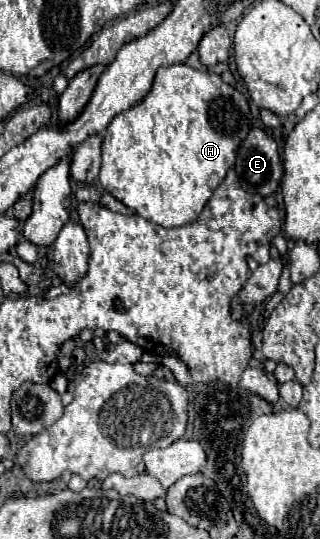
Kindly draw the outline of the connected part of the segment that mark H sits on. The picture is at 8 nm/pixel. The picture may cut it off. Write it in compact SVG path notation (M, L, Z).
M187 64L163 66L157 70L149 94L127 112L117 114L107 126L101 144L103 162L99 182L105 192L153 224L163 228L193 224L223 182L227 170L235 164L235 152L249 128L251 112L247 98L233 86L225 84L217 74L201 72Z

